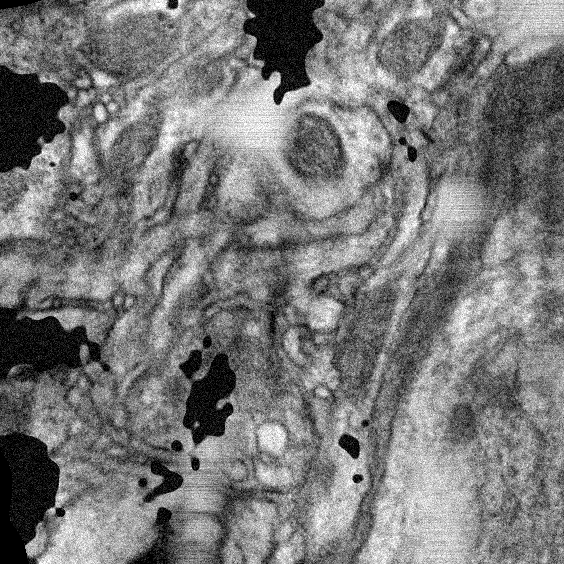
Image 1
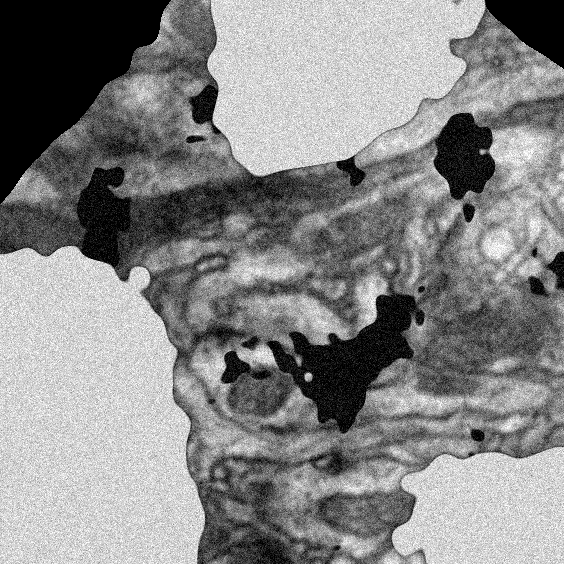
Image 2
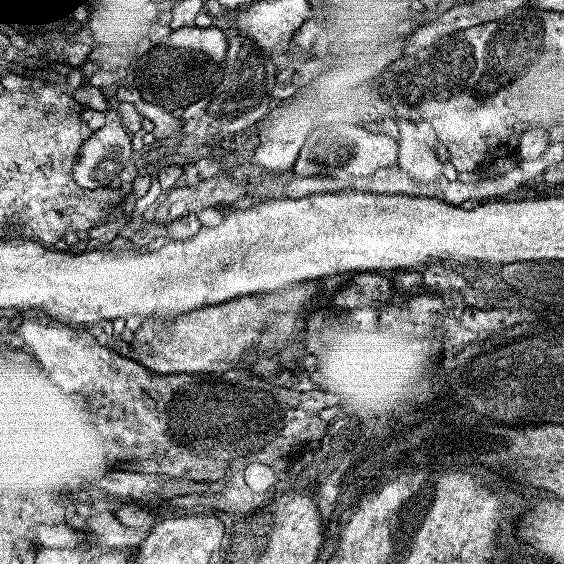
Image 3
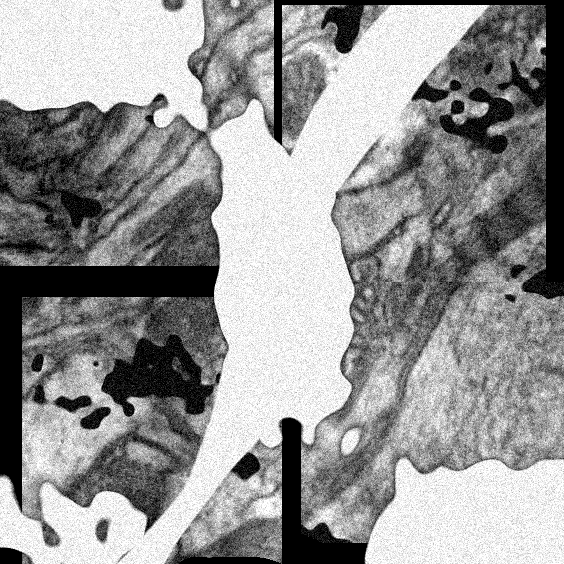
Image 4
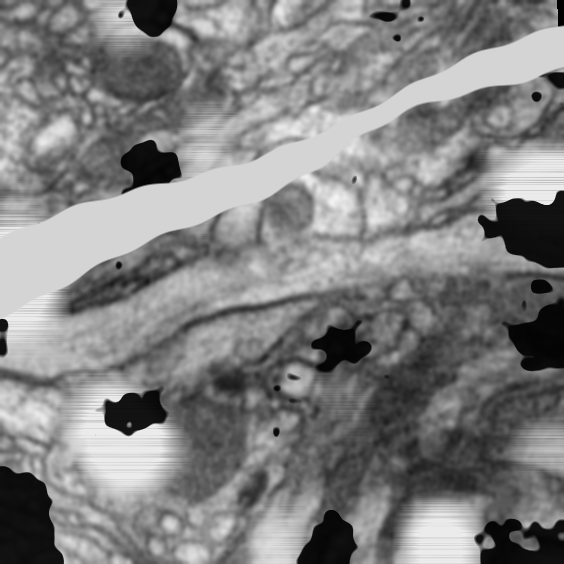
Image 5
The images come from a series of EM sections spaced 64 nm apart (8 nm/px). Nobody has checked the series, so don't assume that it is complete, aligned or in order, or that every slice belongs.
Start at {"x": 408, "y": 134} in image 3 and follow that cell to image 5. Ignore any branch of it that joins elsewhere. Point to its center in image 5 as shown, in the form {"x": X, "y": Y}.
{"x": 386, "y": 211}

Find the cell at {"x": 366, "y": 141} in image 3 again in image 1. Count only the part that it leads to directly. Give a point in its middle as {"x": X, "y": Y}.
{"x": 332, "y": 150}

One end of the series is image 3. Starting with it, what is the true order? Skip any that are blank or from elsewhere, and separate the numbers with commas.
3, 5, 1, 2, 4

